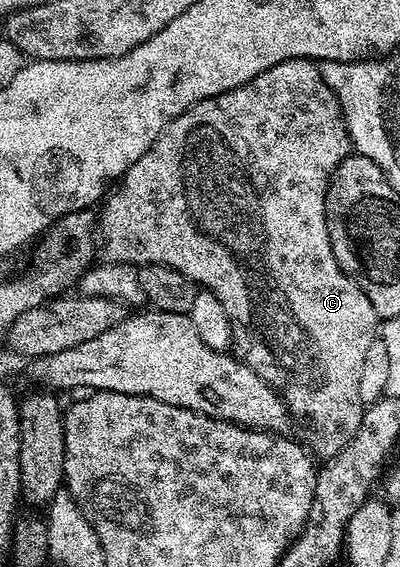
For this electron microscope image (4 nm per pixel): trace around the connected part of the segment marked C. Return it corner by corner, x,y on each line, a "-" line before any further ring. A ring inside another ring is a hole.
286,60
277,66
273,66
269,70
265,70
261,74
257,74
257,78
253,78
249,82
245,82
241,86
237,86
228,92
222,92
216,96
205,98
201,102
197,102
191,108
186,108
178,118
173,122
169,122
169,126
157,138
157,142
153,142
153,146
149,150
145,150
145,154
141,154
141,158
137,158
137,162
133,162
133,166
129,166
129,170
118,181
115,193
108,195
102,201
101,207
97,212
97,236
101,241
101,256
104,261
118,262
120,264
134,264
142,266
144,264
164,264
173,270
177,270
181,274
185,274
185,278
195,281
200,289
212,292
221,304
225,306
225,314
229,314
229,322
231,323
231,342
233,352
238,359
242,360
245,366
249,366
249,370
253,370
253,374
257,374
266,382
269,387
274,388
279,393
279,397
283,399
283,404
287,407
287,415
299,427
299,432
302,443
309,449
310,455
315,458
334,458
341,450
345,450
345,446
349,446
349,442
353,438
353,434
357,434
357,430
361,426
361,418
363,417
363,409
365,405
361,402
361,393
357,390
358,382
361,378
361,362
365,362
365,353
369,350
369,342
373,342
377,338
377,333
381,328
381,321
373,310
373,305
369,303
369,298
365,298
365,294
361,290
361,286
357,286
357,282
353,282
341,270
341,266
337,262
337,258
333,258
333,246
329,242
329,230
327,229
327,211
325,210
325,198
327,197
327,187
331,181
331,175
337,170
337,166
346,156
352,155
353,145
350,136
347,135
347,123
343,117
343,107
339,105
338,98
333,94
331,87
323,80
322,67
316,61
305,60

